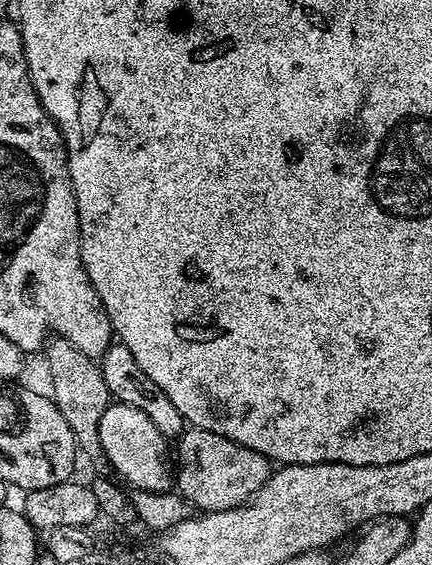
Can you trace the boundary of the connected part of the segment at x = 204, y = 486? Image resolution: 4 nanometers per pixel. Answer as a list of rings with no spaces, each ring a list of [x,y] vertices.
[[[197,428],[183,429],[181,438],[177,439],[176,450],[176,490],[198,512],[224,512],[237,506],[244,506],[256,492],[267,482],[272,473],[272,463],[260,452],[252,448],[244,448],[224,436],[216,436],[216,432]]]

